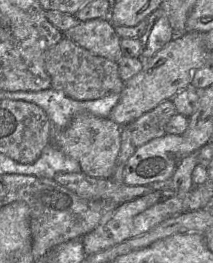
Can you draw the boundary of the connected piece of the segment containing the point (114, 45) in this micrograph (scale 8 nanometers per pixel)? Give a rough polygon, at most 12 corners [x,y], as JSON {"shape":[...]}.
{"shape":[[109,19],[80,22],[64,34],[94,55],[123,56]]}

